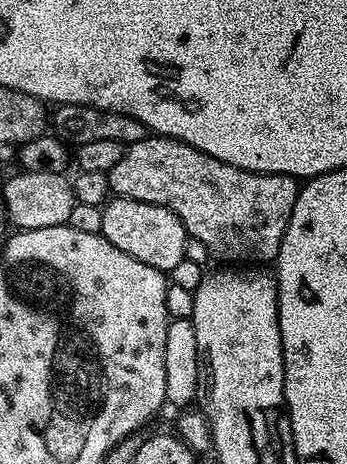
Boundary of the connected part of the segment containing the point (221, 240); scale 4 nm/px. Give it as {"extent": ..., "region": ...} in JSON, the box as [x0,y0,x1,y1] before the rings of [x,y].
{"extent":[108,135,298,263],"region":[[[149,135],[143,137],[138,143],[127,146],[125,148],[122,159],[118,159],[118,163],[114,163],[114,167],[108,173],[109,190],[117,197],[125,197],[126,199],[138,199],[146,203],[154,203],[155,205],[167,205],[169,209],[174,211],[174,215],[178,215],[180,222],[184,224],[184,230],[188,232],[189,237],[206,243],[206,251],[213,257],[221,257],[224,263],[272,263],[275,262],[278,251],[280,250],[280,240],[288,226],[288,220],[292,214],[292,208],[296,202],[296,194],[298,192],[298,181],[295,177],[287,177],[286,175],[278,175],[277,173],[255,173],[254,171],[246,171],[234,167],[230,163],[222,163],[218,159],[214,159],[210,155],[206,155],[202,151],[198,151],[194,147],[190,147],[186,143],[182,143],[173,137],[162,137],[159,135]]]}

